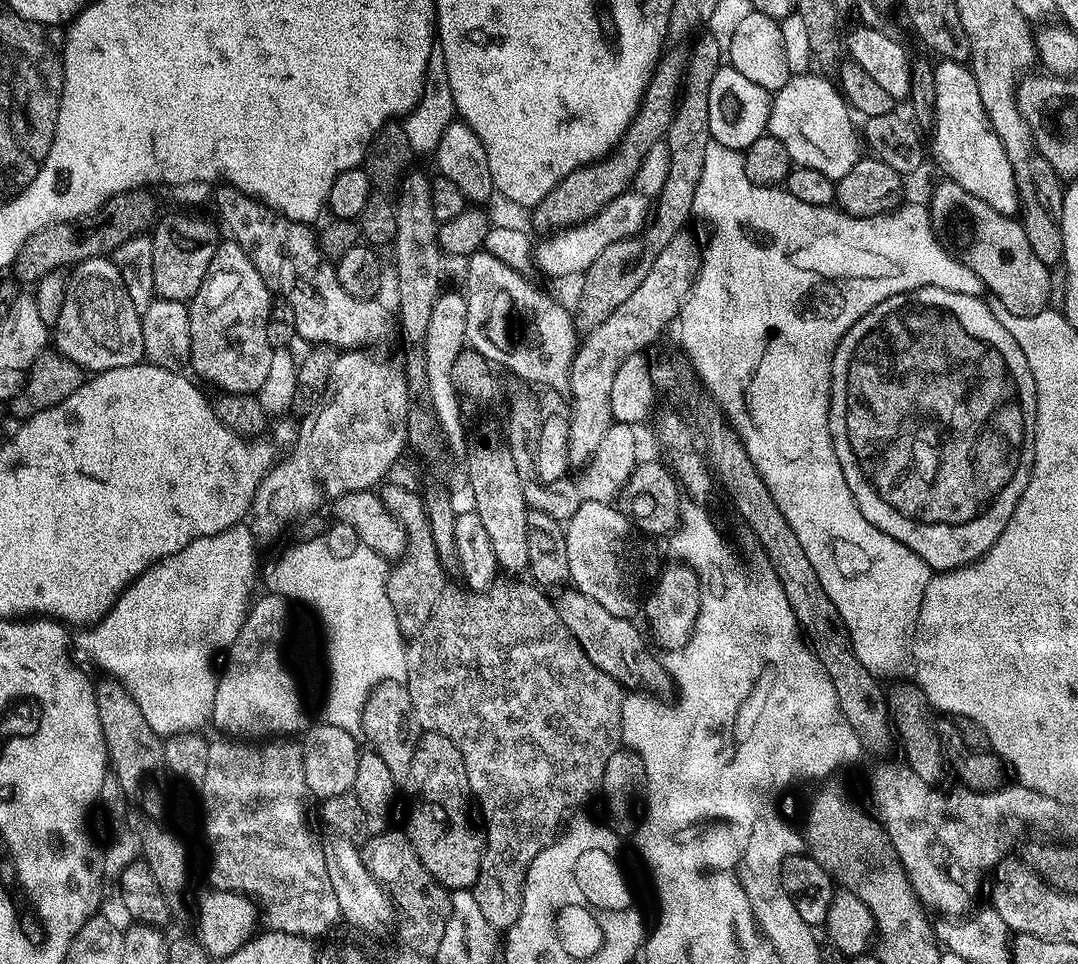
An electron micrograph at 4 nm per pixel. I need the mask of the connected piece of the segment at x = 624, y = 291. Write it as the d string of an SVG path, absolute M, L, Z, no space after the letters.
M704 36L692 48L692 53L688 56L688 64L682 68L682 87L679 97L676 101L676 113L668 127L666 143L669 154L669 169L666 170L666 184L662 186L662 190L654 198L654 215L640 229L638 238L631 236L625 240L614 242L610 246L606 246L606 250L602 250L602 254L598 254L598 258L594 258L594 262L590 262L587 272L583 273L582 281L584 285L580 288L580 314L579 319L584 319L588 326L600 324L604 319L609 318L614 310L618 310L618 306L622 306L622 302L626 302L626 298L630 298L630 294L634 294L634 290L638 290L638 286L642 286L642 282L646 279L646 274L650 274L650 266L654 266L654 258L658 258L658 254L662 254L662 250L666 250L666 246L670 246L670 242L674 242L681 235L684 223L693 219L692 207L694 206L694 190L698 190L698 178L702 178L702 162L706 162L706 146L712 140L710 132L710 84L714 79L714 74L722 65L722 44L715 40L712 36Z

